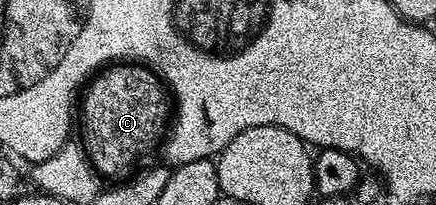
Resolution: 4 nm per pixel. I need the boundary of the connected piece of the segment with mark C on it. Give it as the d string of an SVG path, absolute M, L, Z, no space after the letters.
M126 60L121 64L107 65L101 72L95 73L85 90L81 98L86 157L103 179L121 179L131 173L130 165L137 160L138 154L148 153L158 141L158 145L163 141L172 118L167 87L151 67Z

